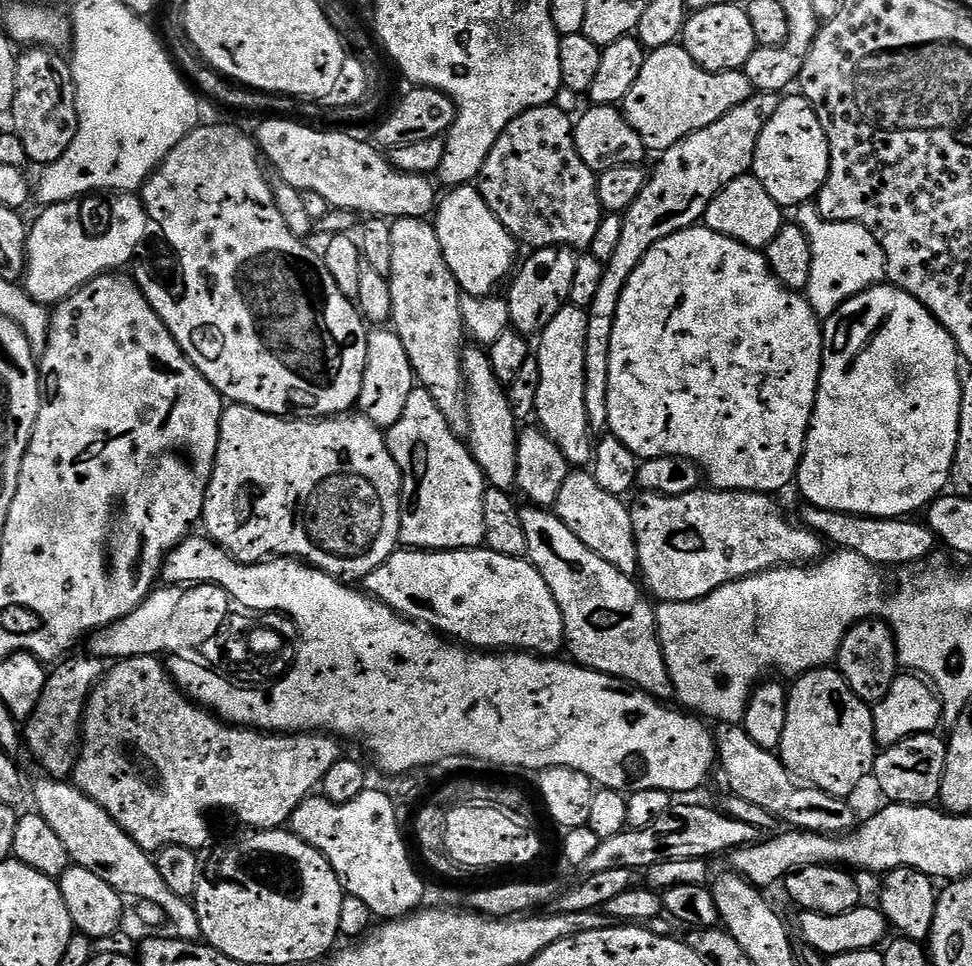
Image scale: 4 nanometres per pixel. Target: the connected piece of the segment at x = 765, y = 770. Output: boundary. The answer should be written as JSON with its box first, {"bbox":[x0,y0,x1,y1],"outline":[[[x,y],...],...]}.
{"bbox":[714,723,858,836],"outline":[[[721,723],[715,729],[714,735],[716,738],[718,764],[721,769],[724,767],[724,776],[728,779],[729,789],[727,791],[731,795],[742,798],[746,802],[754,802],[754,806],[762,806],[762,810],[766,810],[777,821],[785,820],[788,823],[785,825],[792,830],[821,832],[827,836],[838,836],[851,832],[856,827],[858,817],[856,817],[855,810],[848,805],[849,801],[847,799],[831,796],[822,790],[797,782],[792,773],[788,771],[788,767],[780,761],[779,755],[776,752],[771,752],[762,746],[758,746],[758,742],[754,742],[754,738],[750,738],[750,734],[746,734],[746,730],[739,723]]]}

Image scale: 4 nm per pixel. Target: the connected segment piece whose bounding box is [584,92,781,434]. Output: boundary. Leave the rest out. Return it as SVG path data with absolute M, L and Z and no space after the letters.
M756 92L746 102L742 102L742 106L738 106L734 110L730 110L730 114L726 114L718 122L714 122L710 126L706 126L702 130L698 130L694 134L690 134L685 140L680 140L672 148L665 150L659 157L660 160L656 164L656 169L651 169L648 177L648 182L642 194L638 194L636 201L628 207L628 211L623 213L622 220L624 225L620 228L620 237L616 240L616 245L612 248L612 257L607 257L604 265L604 273L602 274L602 286L598 290L597 297L594 298L592 305L586 309L588 313L588 325L586 326L586 414L588 415L588 426L592 429L593 433L603 433L608 427L608 395L610 394L610 334L614 334L614 318L618 314L618 298L622 298L622 290L626 286L626 282L630 278L630 274L637 268L642 262L642 258L651 250L651 248L658 242L662 242L662 238L666 238L670 234L680 232L684 228L691 228L699 225L704 219L704 212L710 206L710 202L720 193L720 189L728 185L731 180L737 180L738 177L745 175L751 169L754 162L754 154L756 153L756 147L758 146L758 138L762 134L762 130L766 126L766 122L770 122L770 118L774 118L774 110L778 110L781 97L775 92Z

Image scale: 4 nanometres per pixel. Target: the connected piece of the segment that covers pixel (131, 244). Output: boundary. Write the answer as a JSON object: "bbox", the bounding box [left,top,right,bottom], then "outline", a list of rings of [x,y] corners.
{"bbox":[22,192,150,306],"outline":[[[97,192],[81,200],[67,200],[39,209],[40,217],[31,221],[28,230],[28,264],[24,267],[22,287],[36,303],[45,306],[60,304],[82,285],[106,272],[124,270],[137,259],[140,247],[148,236],[150,221],[144,201],[136,192]]]}

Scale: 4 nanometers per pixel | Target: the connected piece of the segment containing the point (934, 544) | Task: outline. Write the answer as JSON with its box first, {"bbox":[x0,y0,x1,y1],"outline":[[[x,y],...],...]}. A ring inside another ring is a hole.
{"bbox":[798,504,938,566],"outline":[[[808,504],[800,512],[798,517],[799,523],[803,527],[811,530],[813,534],[828,540],[837,549],[845,552],[853,552],[854,554],[862,554],[862,558],[866,558],[866,562],[870,562],[873,566],[892,566],[894,564],[916,564],[919,560],[924,560],[931,554],[935,548],[938,548],[938,541],[933,532],[928,528],[927,523],[916,521],[916,518],[874,518],[873,516],[855,516],[854,514],[846,514],[838,510],[822,510],[818,506]]]}

